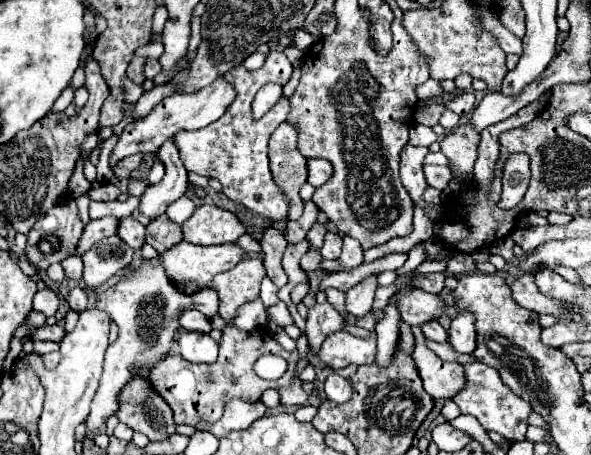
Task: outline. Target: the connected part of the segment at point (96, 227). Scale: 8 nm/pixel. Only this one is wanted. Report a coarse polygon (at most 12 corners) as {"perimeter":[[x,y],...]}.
{"perimeter":[[106,216],[84,226],[74,254],[82,256],[94,242],[114,236],[118,218]]}

